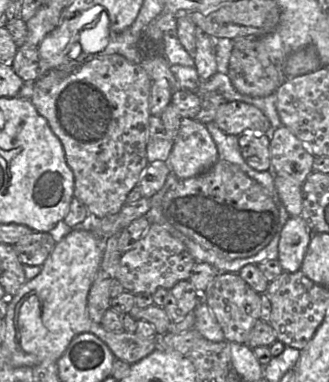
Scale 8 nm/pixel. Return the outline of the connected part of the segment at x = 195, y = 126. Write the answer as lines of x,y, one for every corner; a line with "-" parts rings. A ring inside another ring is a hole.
196,119
182,120
167,160
170,171
178,179
191,178
206,172
218,160
217,147
205,124

